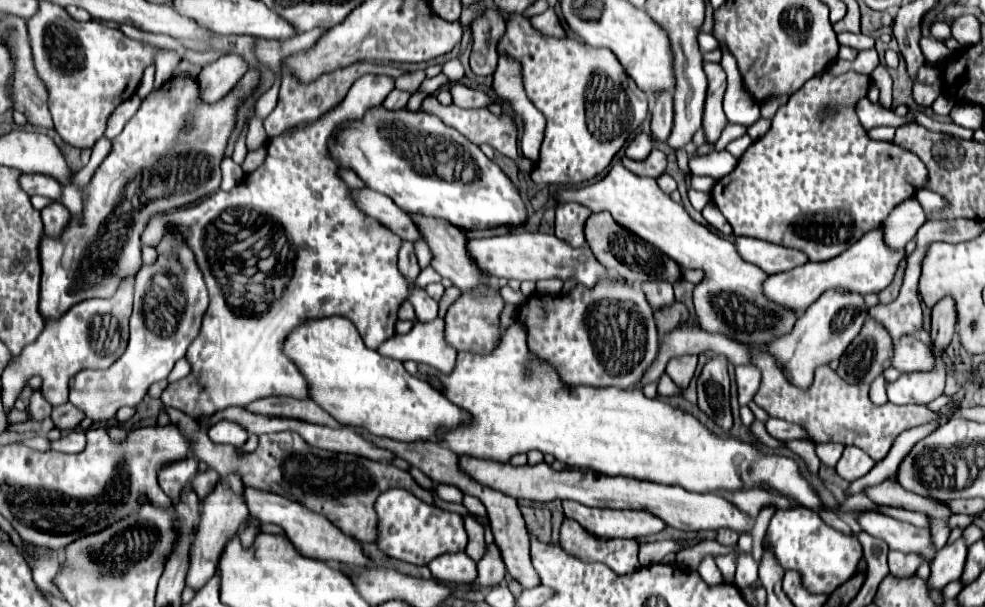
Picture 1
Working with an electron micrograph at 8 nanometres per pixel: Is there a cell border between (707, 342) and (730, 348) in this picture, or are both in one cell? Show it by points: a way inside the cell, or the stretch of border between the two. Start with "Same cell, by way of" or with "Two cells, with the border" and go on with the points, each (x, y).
Same cell, by way of (719, 345)

